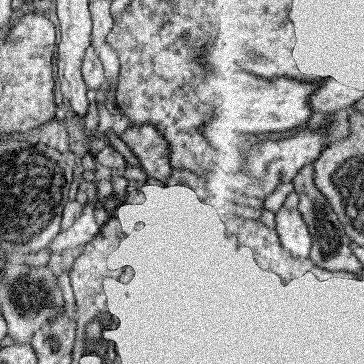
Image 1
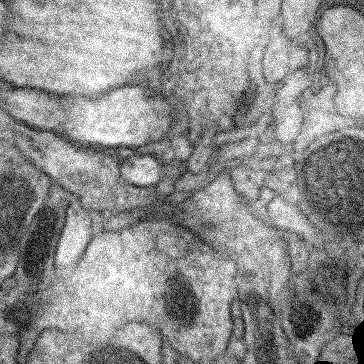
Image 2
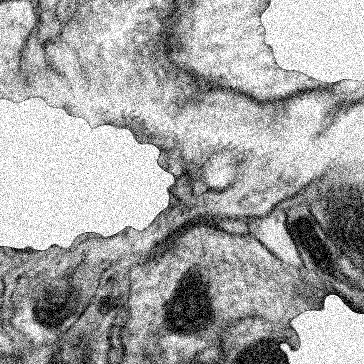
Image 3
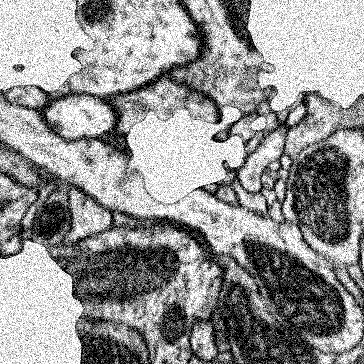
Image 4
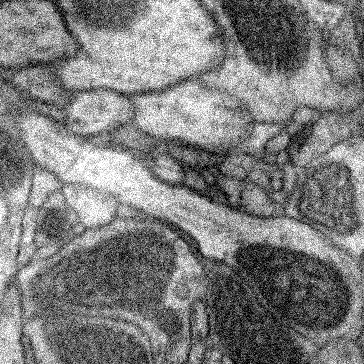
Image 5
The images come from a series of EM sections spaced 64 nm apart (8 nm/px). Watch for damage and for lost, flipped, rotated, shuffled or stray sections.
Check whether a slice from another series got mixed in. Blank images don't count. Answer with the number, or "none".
none

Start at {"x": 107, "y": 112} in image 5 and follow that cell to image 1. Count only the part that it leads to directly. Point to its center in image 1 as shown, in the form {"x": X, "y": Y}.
{"x": 338, "y": 93}

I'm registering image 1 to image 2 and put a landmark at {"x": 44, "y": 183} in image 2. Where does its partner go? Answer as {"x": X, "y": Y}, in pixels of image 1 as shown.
{"x": 320, "y": 167}

